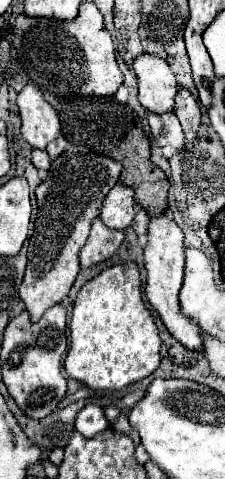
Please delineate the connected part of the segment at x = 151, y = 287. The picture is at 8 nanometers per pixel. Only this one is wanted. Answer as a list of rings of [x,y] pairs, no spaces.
[[[166,212],[150,220],[150,224],[148,224],[148,244],[144,246],[144,262],[146,262],[144,268],[146,268],[146,274],[148,274],[146,298],[154,306],[158,316],[162,318],[168,332],[176,340],[180,340],[186,348],[200,352],[202,350],[200,326],[194,320],[186,318],[180,312],[180,304],[178,304],[178,292],[182,288],[182,276],[184,276],[184,246],[182,246],[182,240],[184,240],[182,230],[178,228],[178,224]]]

